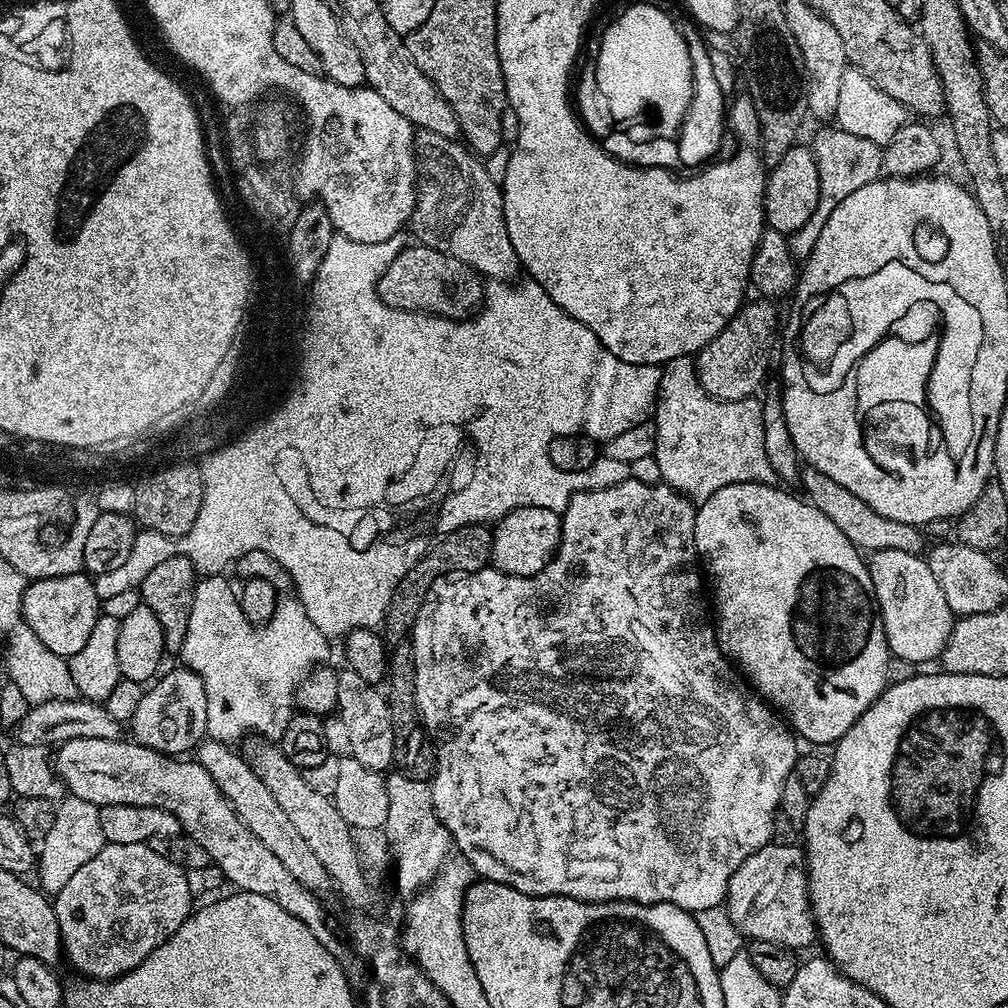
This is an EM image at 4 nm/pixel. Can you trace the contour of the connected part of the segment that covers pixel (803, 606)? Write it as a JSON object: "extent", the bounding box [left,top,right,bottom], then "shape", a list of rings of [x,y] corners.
{"extent":[694,482,890,746],"shape":[[[738,482],[730,486],[722,486],[722,490],[714,490],[710,498],[699,501],[694,522],[696,555],[706,569],[711,595],[712,592],[716,595],[714,631],[716,643],[720,645],[721,652],[734,661],[743,679],[787,721],[793,733],[801,741],[809,740],[812,744],[832,746],[851,730],[854,722],[858,722],[860,715],[882,695],[890,683],[890,677],[888,677],[890,653],[884,633],[884,623],[880,617],[880,610],[876,607],[874,586],[868,573],[865,557],[860,549],[854,547],[850,538],[846,538],[846,534],[842,534],[842,530],[838,530],[838,526],[834,526],[834,522],[830,522],[830,518],[826,518],[822,510],[809,504],[807,499],[799,495],[798,497],[791,496],[790,493],[783,492],[782,489],[776,487],[780,486],[775,483]]]}

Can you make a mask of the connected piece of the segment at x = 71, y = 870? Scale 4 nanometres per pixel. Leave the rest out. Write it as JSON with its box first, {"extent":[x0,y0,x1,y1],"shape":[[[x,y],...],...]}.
{"extent":[38,794,105,894],"shape":[[[68,794],[56,804],[56,817],[54,826],[50,826],[50,834],[38,848],[38,872],[40,868],[39,887],[45,893],[55,894],[74,878],[74,874],[81,866],[86,866],[98,850],[105,846],[102,834],[102,822],[100,821],[100,808],[97,805],[86,802],[82,798]]]}

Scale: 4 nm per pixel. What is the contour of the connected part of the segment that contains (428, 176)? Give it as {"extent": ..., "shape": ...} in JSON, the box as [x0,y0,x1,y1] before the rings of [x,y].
{"extent":[410,130,521,281],"shape":[[[420,130],[415,133],[414,147],[418,191],[410,228],[416,231],[415,239],[458,258],[481,277],[489,276],[489,281],[511,281],[521,266],[506,230],[501,185],[492,181],[491,174],[480,165],[483,163],[459,139]]]}

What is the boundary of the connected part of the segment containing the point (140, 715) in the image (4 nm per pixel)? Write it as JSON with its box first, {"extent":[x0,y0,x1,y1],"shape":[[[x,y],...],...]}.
{"extent":[130,666,208,757],"shape":[[[177,666],[173,672],[166,672],[151,685],[153,688],[145,691],[142,702],[138,702],[138,710],[134,710],[130,727],[136,735],[133,736],[135,743],[155,752],[163,752],[165,756],[179,757],[191,753],[188,751],[192,747],[193,751],[205,739],[208,731],[206,690],[199,674],[189,668]]]}

